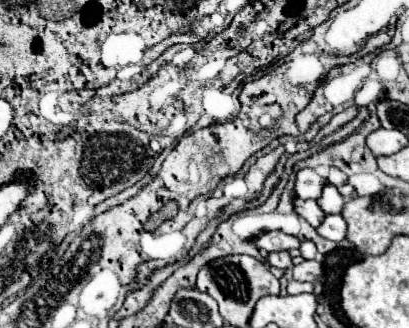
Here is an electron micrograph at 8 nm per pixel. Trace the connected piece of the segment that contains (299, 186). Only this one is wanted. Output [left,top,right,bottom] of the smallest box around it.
[295,170,329,200]

